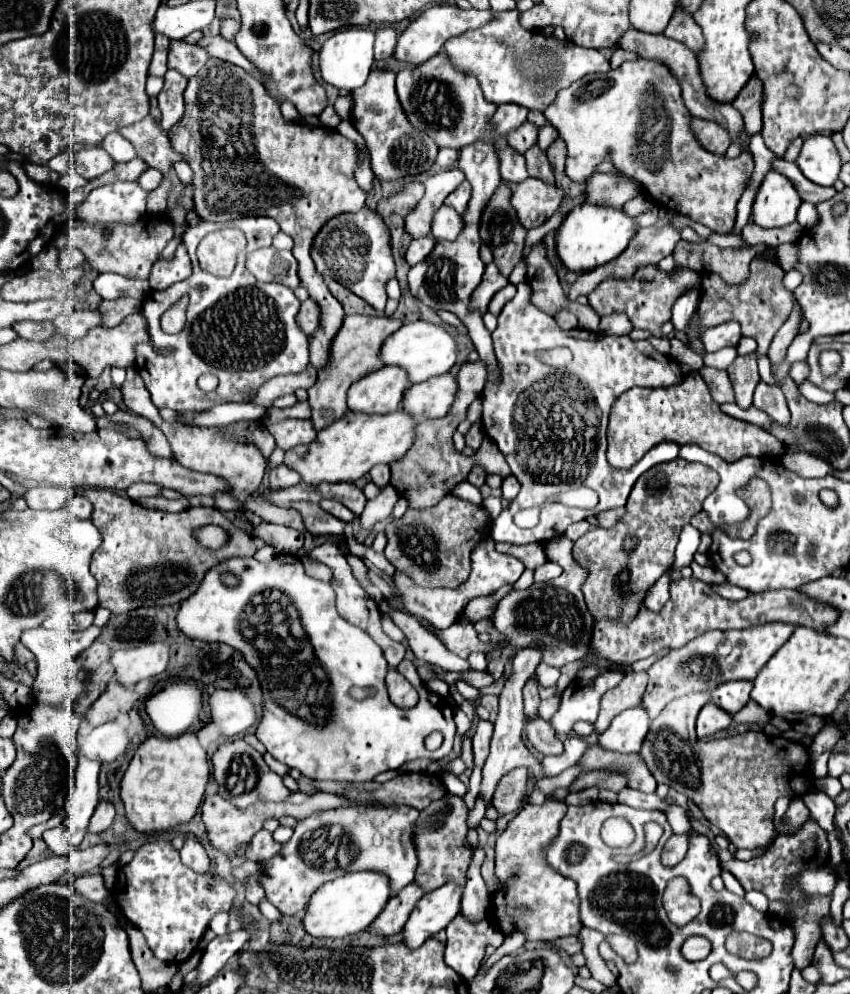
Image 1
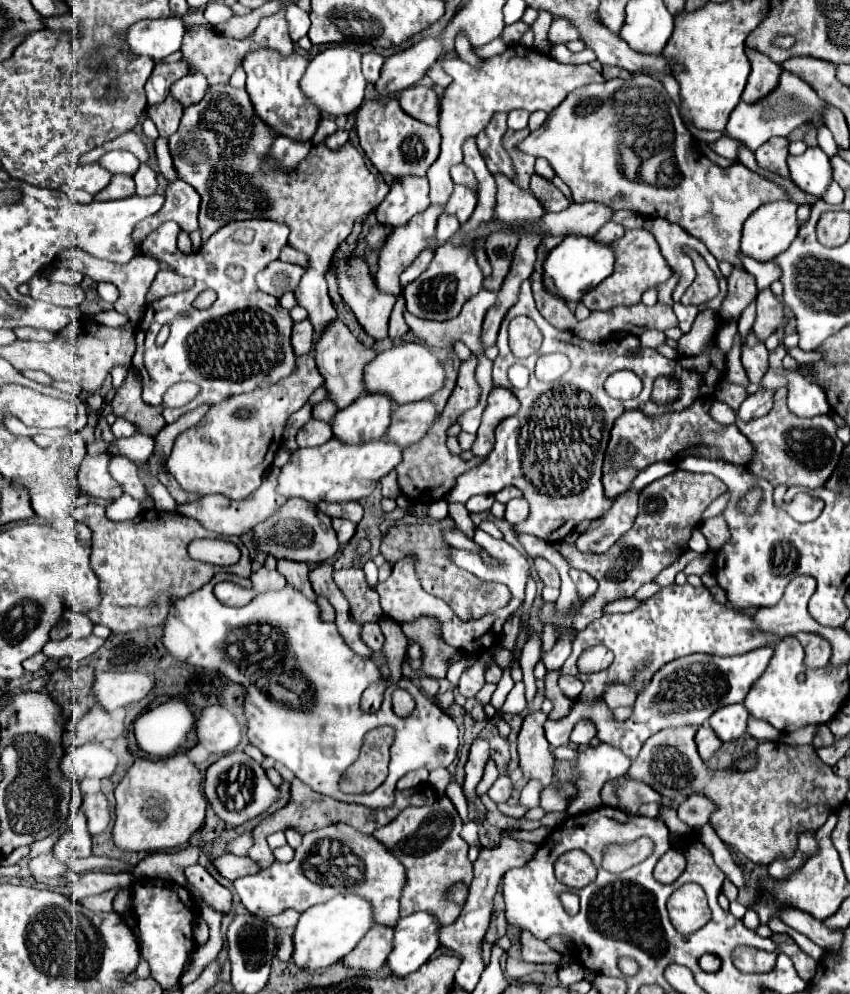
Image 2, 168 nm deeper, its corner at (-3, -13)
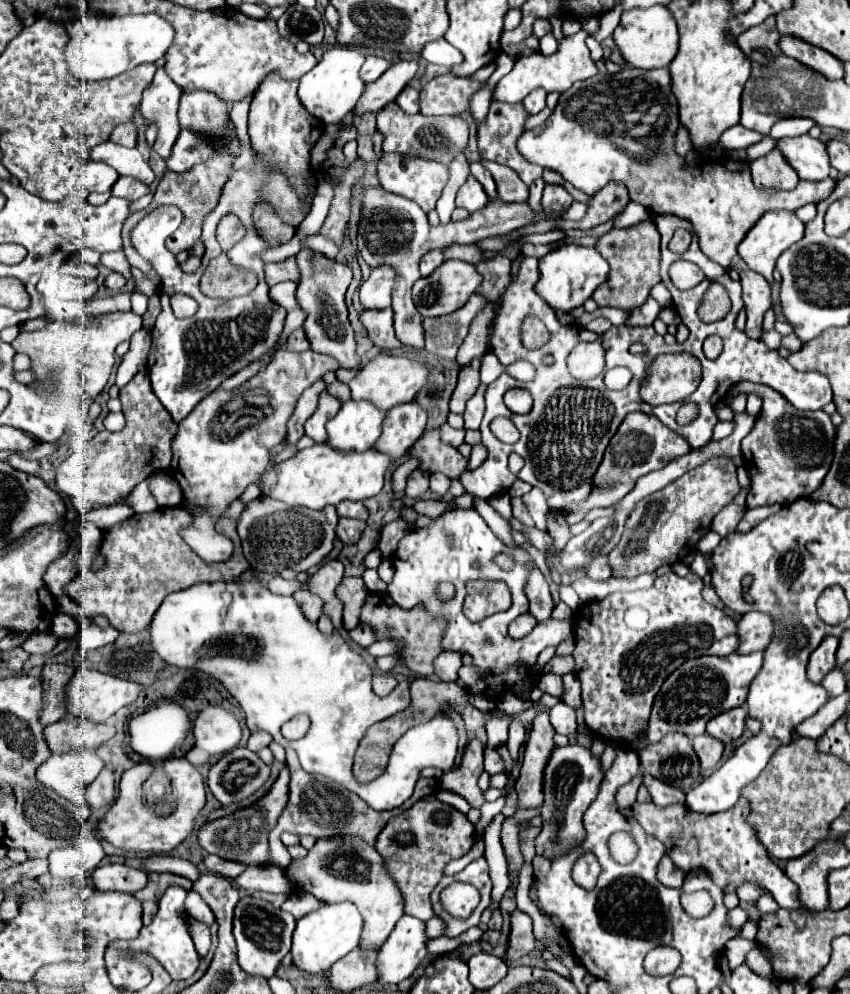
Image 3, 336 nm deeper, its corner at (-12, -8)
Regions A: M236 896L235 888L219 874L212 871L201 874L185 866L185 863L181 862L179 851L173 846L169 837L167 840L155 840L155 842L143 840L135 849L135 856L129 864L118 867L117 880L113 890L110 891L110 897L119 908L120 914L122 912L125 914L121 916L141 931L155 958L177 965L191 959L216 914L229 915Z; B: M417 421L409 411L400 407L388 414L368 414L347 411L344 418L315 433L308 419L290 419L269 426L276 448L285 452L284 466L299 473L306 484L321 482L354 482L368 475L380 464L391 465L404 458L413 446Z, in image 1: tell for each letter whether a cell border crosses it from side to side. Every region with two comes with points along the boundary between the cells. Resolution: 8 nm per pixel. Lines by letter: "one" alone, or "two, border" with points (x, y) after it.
A: one
B: two, border (317, 433), (307, 444), (295, 445), (285, 452)

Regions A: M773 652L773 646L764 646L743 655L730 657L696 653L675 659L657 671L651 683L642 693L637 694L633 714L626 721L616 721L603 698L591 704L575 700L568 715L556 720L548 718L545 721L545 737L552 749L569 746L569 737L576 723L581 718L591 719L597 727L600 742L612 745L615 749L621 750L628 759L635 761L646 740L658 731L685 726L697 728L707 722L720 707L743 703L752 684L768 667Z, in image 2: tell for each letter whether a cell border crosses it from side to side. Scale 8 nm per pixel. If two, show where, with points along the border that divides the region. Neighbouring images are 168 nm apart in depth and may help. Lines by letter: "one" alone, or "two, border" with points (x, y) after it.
A: one

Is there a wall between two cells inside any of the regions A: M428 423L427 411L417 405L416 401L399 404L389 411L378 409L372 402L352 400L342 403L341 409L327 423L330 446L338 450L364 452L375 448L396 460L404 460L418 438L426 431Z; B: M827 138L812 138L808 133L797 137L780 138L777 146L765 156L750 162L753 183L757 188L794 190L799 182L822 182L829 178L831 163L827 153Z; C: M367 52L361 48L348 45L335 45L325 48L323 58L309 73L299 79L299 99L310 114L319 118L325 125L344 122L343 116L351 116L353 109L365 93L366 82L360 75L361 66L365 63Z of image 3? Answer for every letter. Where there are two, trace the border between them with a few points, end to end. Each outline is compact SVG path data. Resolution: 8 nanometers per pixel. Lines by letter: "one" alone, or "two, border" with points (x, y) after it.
A: two, border (386, 411), (380, 436), (376, 440), (374, 447)
B: two, border (775, 148), (782, 153), (799, 177)
C: one

